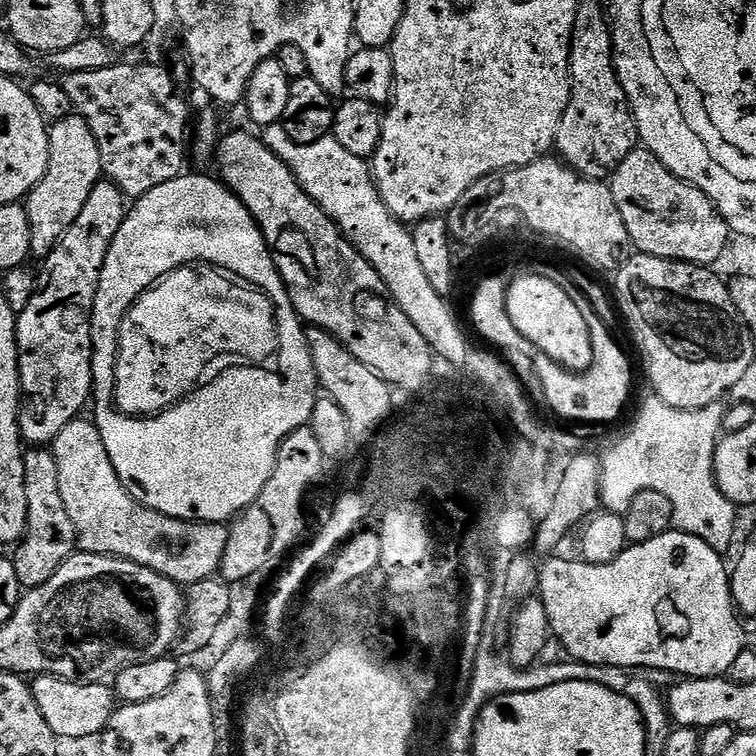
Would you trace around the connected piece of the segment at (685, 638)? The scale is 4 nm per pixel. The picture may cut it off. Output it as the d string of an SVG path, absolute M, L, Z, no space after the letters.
M669 530L658 534L658 538L650 538L650 542L629 544L614 562L609 564L587 564L583 558L576 560L548 560L538 568L538 599L546 606L546 614L550 618L552 635L561 640L565 653L573 661L586 664L608 665L619 670L625 668L657 668L660 672L677 672L680 678L695 678L705 680L711 676L723 677L731 673L734 658L746 648L746 633L740 629L741 617L736 611L736 603L732 601L730 590L729 565L724 565L725 557L716 552L709 544L702 542L702 538L694 538L694 534Z

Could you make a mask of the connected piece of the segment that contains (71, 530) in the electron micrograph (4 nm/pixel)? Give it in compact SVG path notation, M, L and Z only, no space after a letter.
M32 446L24 453L24 473L26 474L26 500L28 506L28 525L24 531L24 539L19 541L14 561L16 564L18 578L22 578L25 589L37 588L54 574L62 562L71 558L73 552L78 548L78 537L74 522L70 522L70 513L66 510L66 501L62 499L62 485L58 480L58 462L56 456L48 446Z

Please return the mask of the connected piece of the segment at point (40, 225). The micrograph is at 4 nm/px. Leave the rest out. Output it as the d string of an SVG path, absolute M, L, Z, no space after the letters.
M73 114L55 121L48 130L50 158L46 166L46 174L38 186L26 198L26 207L32 237L30 246L32 256L46 258L58 246L58 242L74 226L78 214L82 214L82 206L86 206L86 198L90 198L90 190L102 179L102 154L88 121L79 114Z

